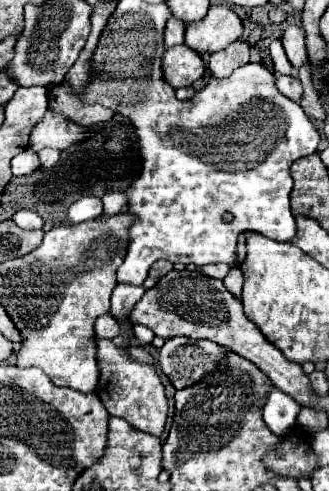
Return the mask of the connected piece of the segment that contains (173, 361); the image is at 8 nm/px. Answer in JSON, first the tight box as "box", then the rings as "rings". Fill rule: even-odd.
{"box":[159,337,227,389],"rings":[[[175,337],[161,347],[159,365],[175,389],[185,389],[207,375],[207,371],[213,371],[225,355],[227,349],[217,343]]]}

